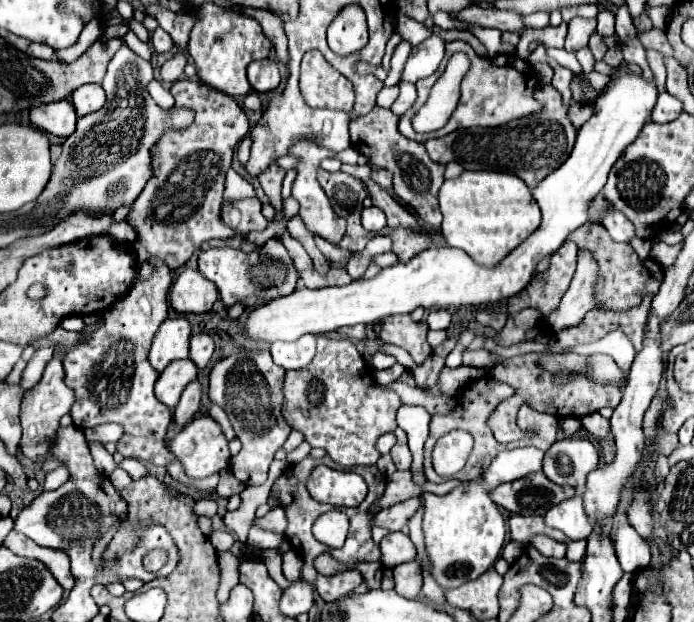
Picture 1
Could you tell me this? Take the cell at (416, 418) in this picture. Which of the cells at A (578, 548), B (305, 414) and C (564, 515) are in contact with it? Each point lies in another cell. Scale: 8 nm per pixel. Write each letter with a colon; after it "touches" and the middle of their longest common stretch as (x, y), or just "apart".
A: apart
B: touches (396, 414)
C: apart

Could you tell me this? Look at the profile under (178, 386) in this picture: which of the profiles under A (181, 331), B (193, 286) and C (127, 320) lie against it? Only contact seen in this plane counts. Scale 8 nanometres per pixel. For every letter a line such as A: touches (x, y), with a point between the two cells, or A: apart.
A: touches (174, 360)
B: apart
C: touches (157, 397)

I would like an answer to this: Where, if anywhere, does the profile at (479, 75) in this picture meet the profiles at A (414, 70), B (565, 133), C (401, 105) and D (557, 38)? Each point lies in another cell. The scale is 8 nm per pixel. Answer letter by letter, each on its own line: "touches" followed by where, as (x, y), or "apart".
A: touches (438, 66)
B: touches (496, 126)
C: touches (414, 102)
D: touches (519, 57)

